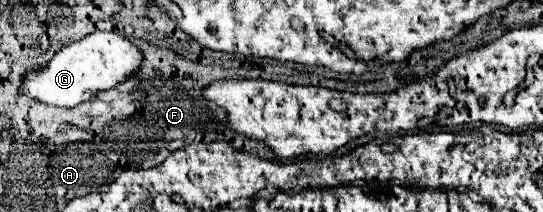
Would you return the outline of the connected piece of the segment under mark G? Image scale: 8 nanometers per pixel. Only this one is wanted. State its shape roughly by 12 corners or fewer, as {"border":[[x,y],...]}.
{"border":[[94,32],[26,70],[22,94],[74,108],[138,70],[140,50]]}

